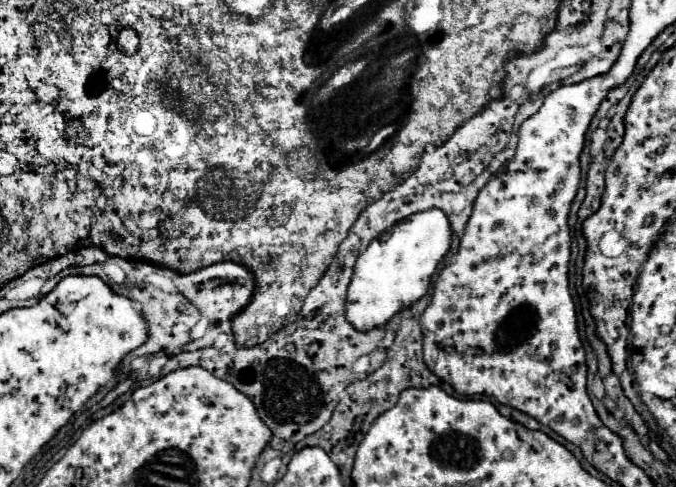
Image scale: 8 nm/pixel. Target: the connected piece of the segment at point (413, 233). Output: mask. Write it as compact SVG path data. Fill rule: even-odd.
M441 209L415 213L413 219L403 219L395 223L391 231L375 237L355 263L345 303L347 321L351 321L355 329L385 327L393 315L405 311L427 293L431 275L449 251L449 245L451 227Z

